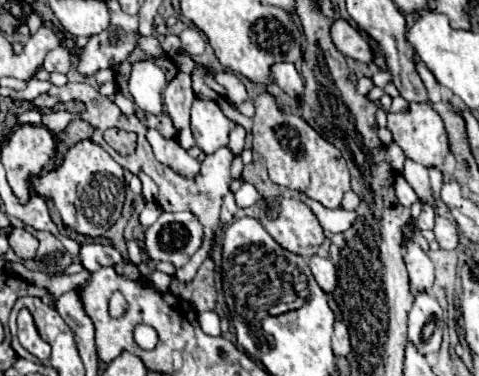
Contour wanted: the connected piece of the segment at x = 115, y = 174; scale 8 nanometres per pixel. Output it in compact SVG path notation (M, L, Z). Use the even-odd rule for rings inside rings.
M82 140L66 152L58 170L46 172L34 180L34 190L40 196L50 196L54 200L66 228L96 238L104 236L104 232L120 218L124 206L124 170L104 148L92 140Z

